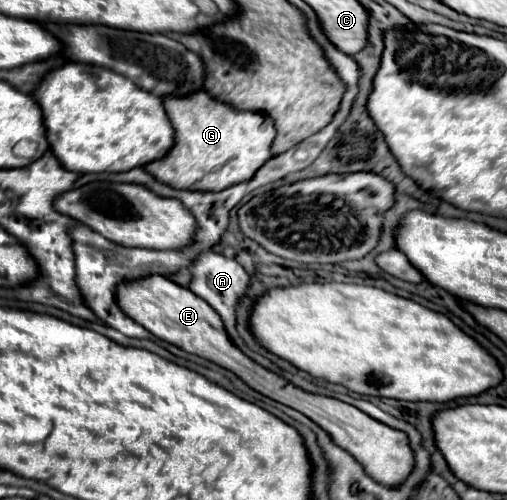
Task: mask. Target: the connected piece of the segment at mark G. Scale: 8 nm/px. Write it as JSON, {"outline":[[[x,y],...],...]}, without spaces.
{"outline":[[[206,92],[186,98],[164,98],[166,112],[176,130],[176,142],[170,154],[158,162],[150,162],[144,170],[156,180],[178,190],[220,192],[234,184],[254,178],[260,166],[272,158],[272,142],[276,136],[274,122],[260,112],[242,112],[222,102],[214,102]]]}

